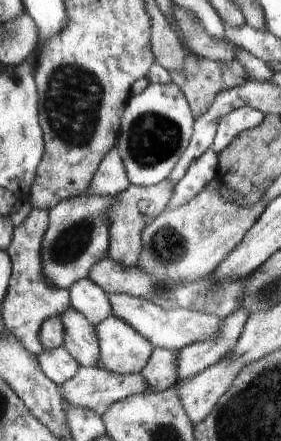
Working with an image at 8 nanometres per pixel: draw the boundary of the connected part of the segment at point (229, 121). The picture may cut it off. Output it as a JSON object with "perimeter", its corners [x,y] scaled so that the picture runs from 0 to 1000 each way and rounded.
{"perimeter":[[[872,238],[797,261],[772,279],[772,299],[751,340],[779,349],[861,297],[918,288],[940,274],[943,256]]]}

